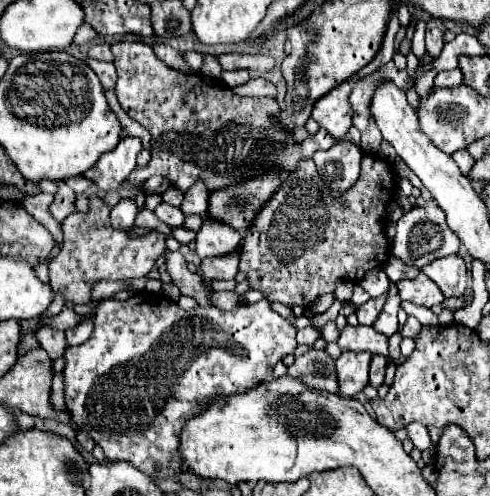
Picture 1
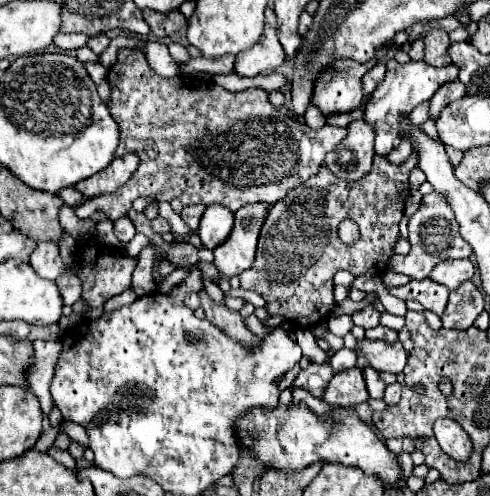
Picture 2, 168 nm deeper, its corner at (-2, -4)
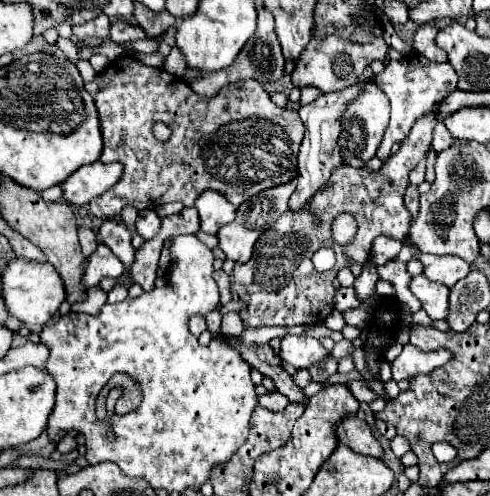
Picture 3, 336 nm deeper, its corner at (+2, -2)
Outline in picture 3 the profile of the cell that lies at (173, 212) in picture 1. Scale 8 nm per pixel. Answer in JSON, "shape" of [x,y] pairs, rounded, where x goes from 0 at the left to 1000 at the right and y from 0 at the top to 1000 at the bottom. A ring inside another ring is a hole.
{"shape":[[[286,423],[278,444],[278,464],[294,484],[314,480],[327,468],[327,435],[314,423]]]}

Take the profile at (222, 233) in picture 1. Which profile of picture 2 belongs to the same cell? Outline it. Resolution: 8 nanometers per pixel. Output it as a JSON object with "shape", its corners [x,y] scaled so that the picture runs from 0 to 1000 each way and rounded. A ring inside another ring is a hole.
{"shape":[[[449,411],[424,415],[408,444],[408,460],[404,460],[412,496],[424,504],[445,500],[469,476],[473,456],[478,456],[478,431],[465,419]]]}

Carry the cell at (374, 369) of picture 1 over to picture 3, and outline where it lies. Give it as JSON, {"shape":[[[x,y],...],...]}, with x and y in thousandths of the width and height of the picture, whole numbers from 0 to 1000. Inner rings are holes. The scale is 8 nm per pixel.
{"shape":[[[714,770],[710,782],[714,782],[714,790],[722,794],[722,802],[727,802],[731,810],[759,810],[759,806],[771,802],[771,798],[751,782],[747,770]]]}

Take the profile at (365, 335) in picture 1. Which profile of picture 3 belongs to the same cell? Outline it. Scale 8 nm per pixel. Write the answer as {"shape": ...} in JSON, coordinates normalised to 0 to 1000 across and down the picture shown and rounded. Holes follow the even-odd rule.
{"shape":[[[829,694],[820,714],[804,726],[800,734],[800,758],[804,766],[837,766],[857,754],[878,754],[890,742],[906,738],[914,726],[922,726],[927,714],[918,706],[886,706],[886,710],[865,710],[841,694]]]}

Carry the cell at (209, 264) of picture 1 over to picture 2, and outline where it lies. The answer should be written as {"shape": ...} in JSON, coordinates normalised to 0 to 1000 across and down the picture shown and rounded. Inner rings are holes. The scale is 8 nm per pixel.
{"shape":[[[531,407],[498,415],[478,431],[482,448],[473,472],[457,492],[449,492],[449,500],[437,504],[437,536],[453,560],[469,565],[473,556],[490,556],[514,536],[527,472],[543,427],[547,411]]]}

